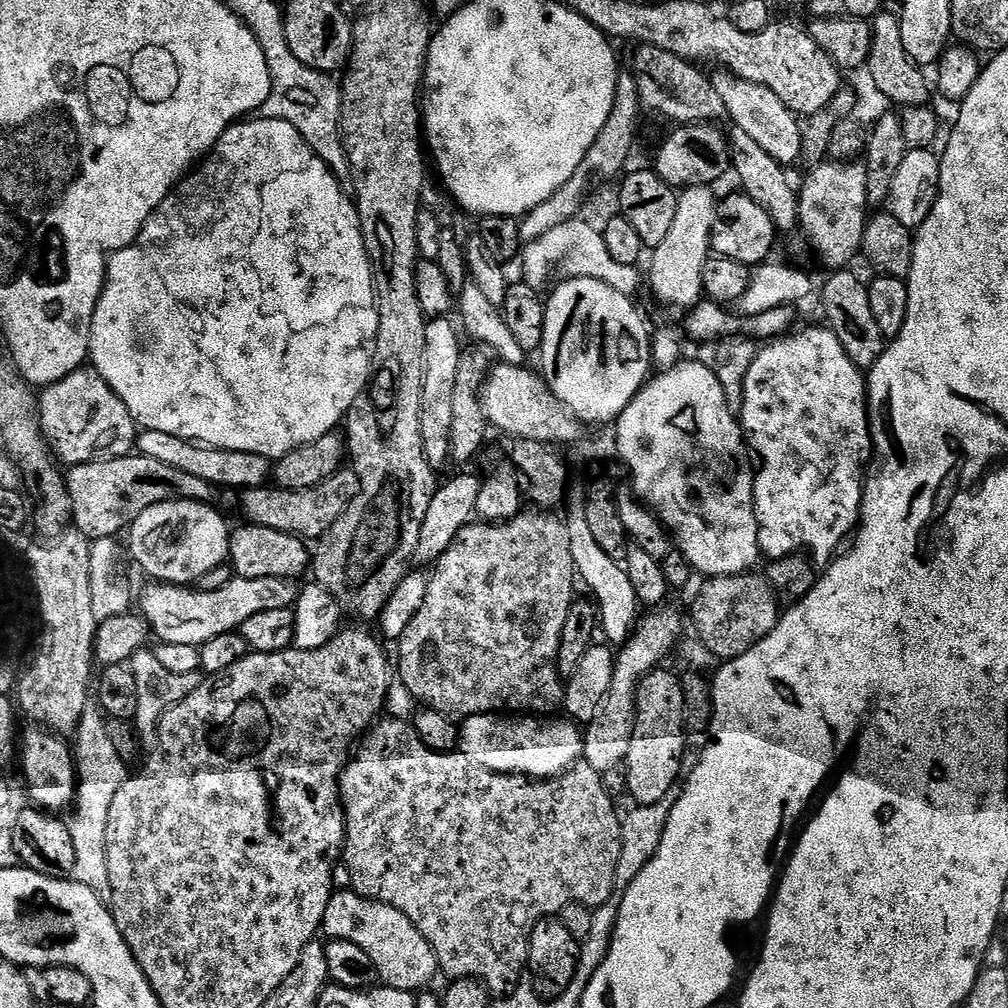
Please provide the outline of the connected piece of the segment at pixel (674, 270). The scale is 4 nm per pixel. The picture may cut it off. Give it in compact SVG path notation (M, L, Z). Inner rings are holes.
M711 187L686 188L678 195L678 210L674 223L658 247L651 249L652 265L646 268L646 280L652 283L652 292L668 308L691 310L701 303L704 296L702 274L706 262L713 255L712 231L718 196Z

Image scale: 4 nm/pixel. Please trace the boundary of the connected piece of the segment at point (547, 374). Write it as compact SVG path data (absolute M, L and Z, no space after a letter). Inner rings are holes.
M568 278L546 300L544 333L538 359L544 381L568 409L585 426L592 424L611 425L630 406L640 389L644 387L653 371L652 337L644 316L635 308L633 297L618 294L614 286L598 282L594 278Z

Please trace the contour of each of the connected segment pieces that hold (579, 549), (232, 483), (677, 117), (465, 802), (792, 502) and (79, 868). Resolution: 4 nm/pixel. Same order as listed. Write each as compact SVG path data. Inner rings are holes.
M583 491L576 492L572 496L572 501L567 501L568 516L566 523L570 534L570 554L576 563L576 575L586 587L592 591L591 599L598 609L598 628L609 645L623 646L628 643L629 636L632 635L637 623L636 608L638 601L634 594L634 585L630 583L628 571L621 561L610 558L610 554L605 554L602 546L598 546L598 541L594 538L586 519L584 502L586 496Z
M144 430L137 435L135 451L146 458L155 458L166 466L174 466L174 470L182 470L186 474L195 474L198 478L216 485L217 489L262 488L270 480L270 462L262 454L246 454L238 450L222 450L197 444L194 440L174 438L174 434L162 434L162 430Z
M640 44L631 67L638 82L641 105L648 108L656 116L665 116L676 126L686 124L706 124L720 122L726 113L722 106L722 97L714 90L711 79L699 72L693 61L678 58L678 54L670 54L670 50L658 50L658 46Z
M384 718L373 724L363 737L354 755L345 764L339 785L340 803L344 805L342 862L350 866L352 888L360 896L381 900L384 904L394 906L394 910L402 910L402 914L406 914L406 918L410 918L410 922L418 926L426 942L430 942L439 971L443 975L445 972L452 980L479 980L493 997L507 998L520 987L520 971L523 973L528 963L528 944L539 920L555 917L571 904L586 904L595 910L613 899L617 891L618 858L622 858L622 816L621 813L616 813L617 801L610 794L606 794L603 775L595 772L589 764L578 762L561 776L554 776L551 780L533 780L526 776L491 772L472 763L459 750L430 750L430 746L426 746L426 742L418 738L415 727L409 721Z
M821 326L821 328L804 328L801 332L796 331L789 331L788 335L780 337L779 340L765 343L757 351L750 372L746 376L744 405L738 419L743 427L744 438L748 442L751 455L758 461L758 467L755 469L754 506L761 553L765 557L768 556L769 561L807 553L813 564L827 566L845 547L846 541L860 524L860 508L864 504L864 485L874 460L872 428L868 424L868 385L865 373L848 357L846 350L842 350L842 342L838 342L831 328Z
M89 702L82 710L82 718L74 733L74 759L76 761L76 776L78 779L77 799L74 808L76 817L70 820L68 829L70 838L74 838L74 870L71 879L82 886L94 890L104 904L111 905L110 870L106 866L108 847L106 846L106 822L110 822L110 806L118 790L128 781L129 765L114 750L110 742L110 734L106 734L106 719L99 703Z

